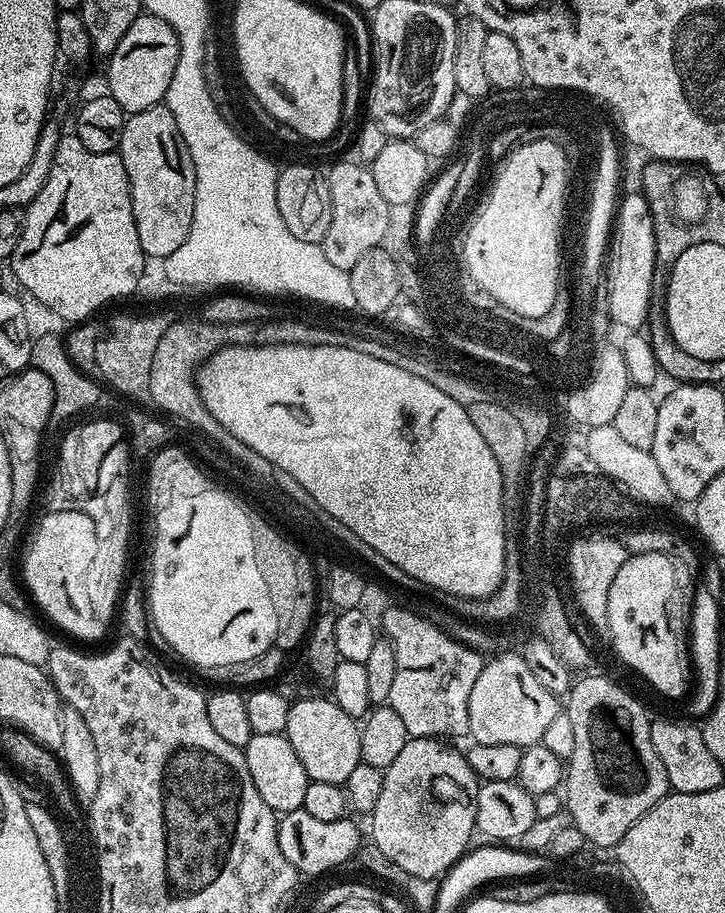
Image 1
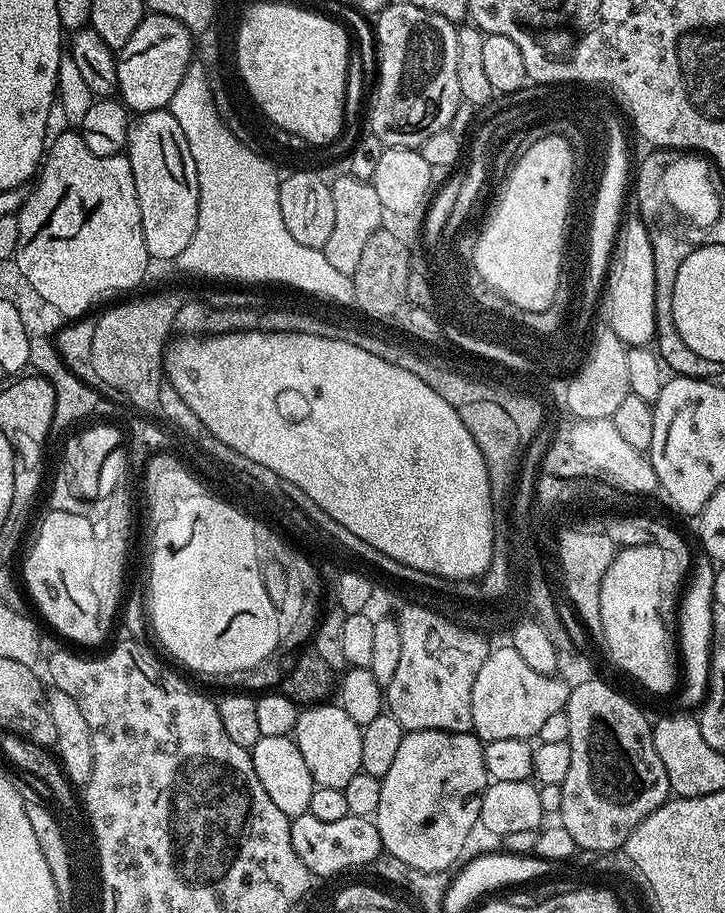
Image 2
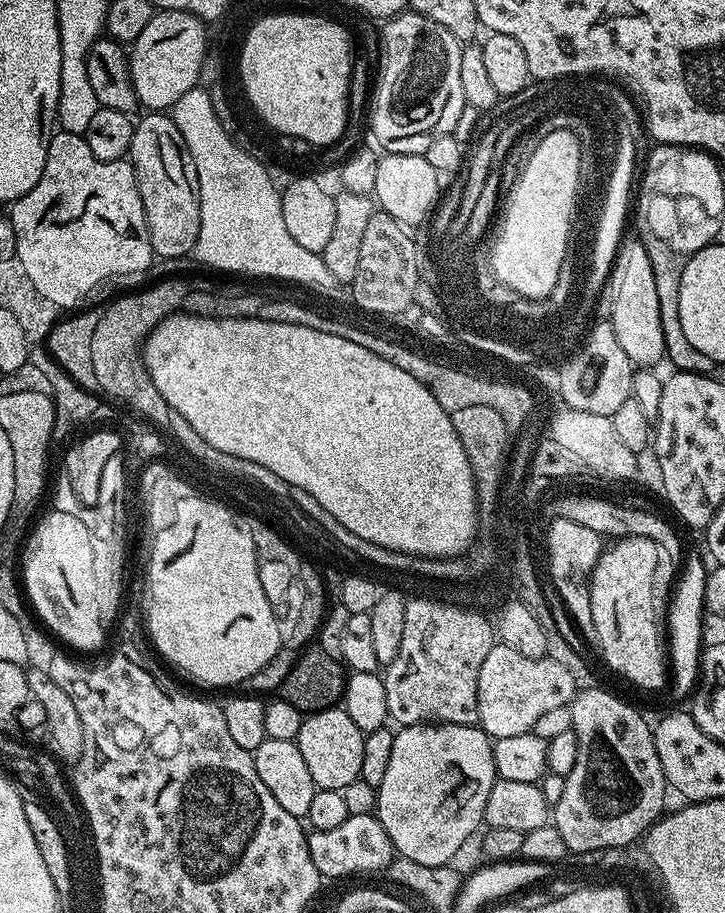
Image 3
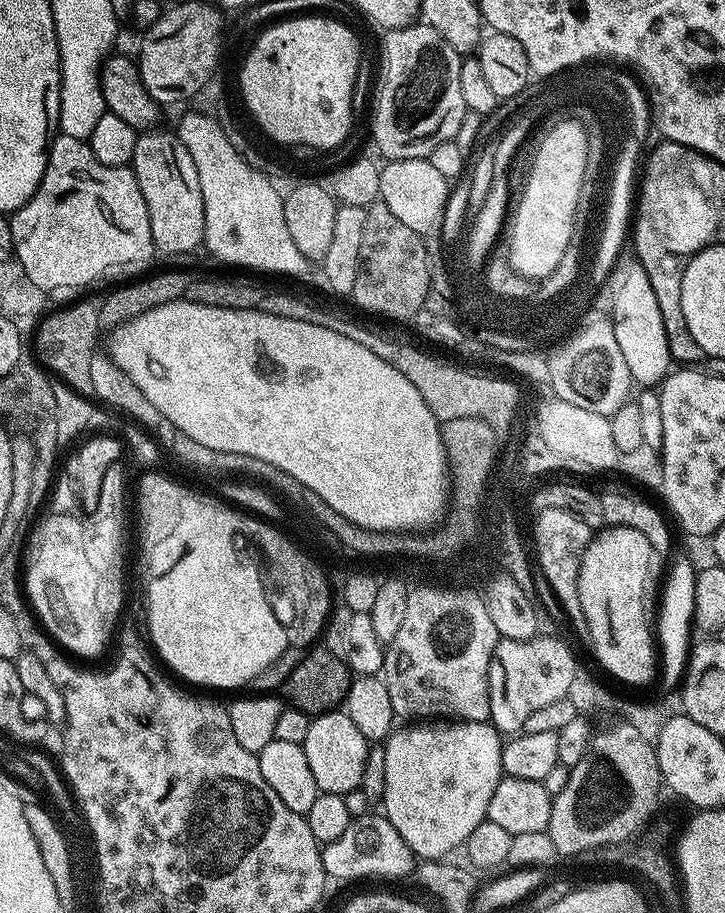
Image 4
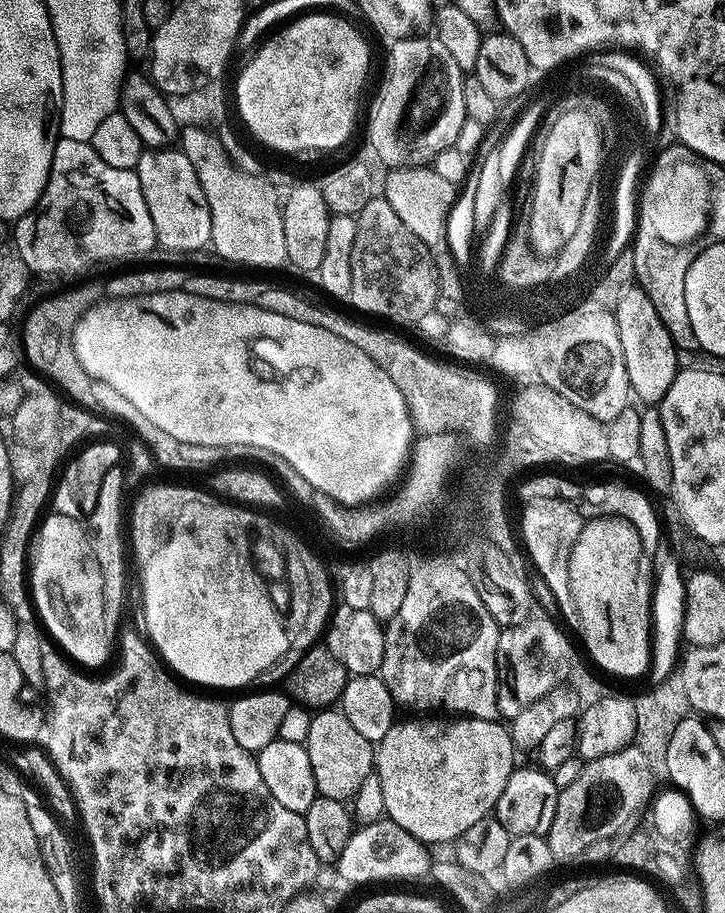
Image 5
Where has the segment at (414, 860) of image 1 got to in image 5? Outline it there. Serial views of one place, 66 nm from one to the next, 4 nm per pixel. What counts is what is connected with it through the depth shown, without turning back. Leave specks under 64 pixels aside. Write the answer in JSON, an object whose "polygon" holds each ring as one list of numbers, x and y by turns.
{"polygon":[[408,718,390,726,386,738,374,748,374,770,382,782,382,798,387,819,394,821,406,834,425,846,451,845,474,822,482,822,493,815,498,797,506,786,513,768,517,767,517,749,511,731,503,728,500,720,474,720,471,718]]}

